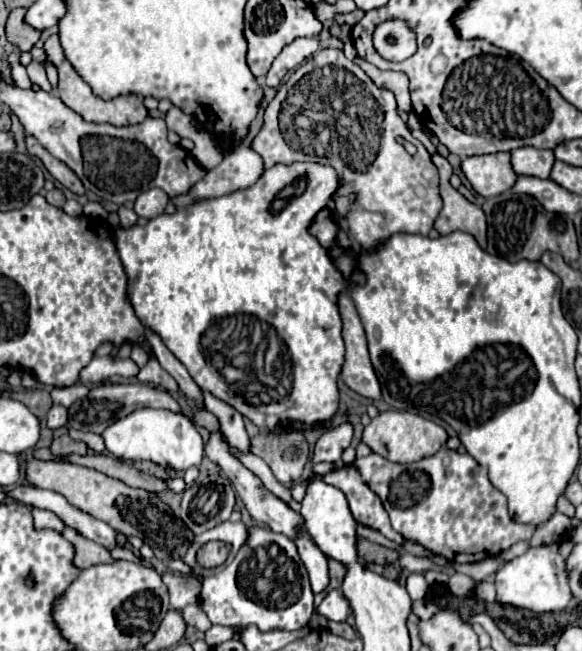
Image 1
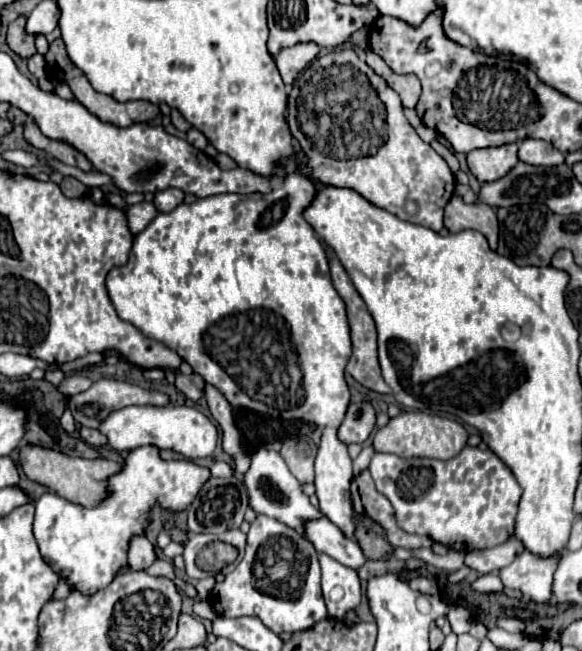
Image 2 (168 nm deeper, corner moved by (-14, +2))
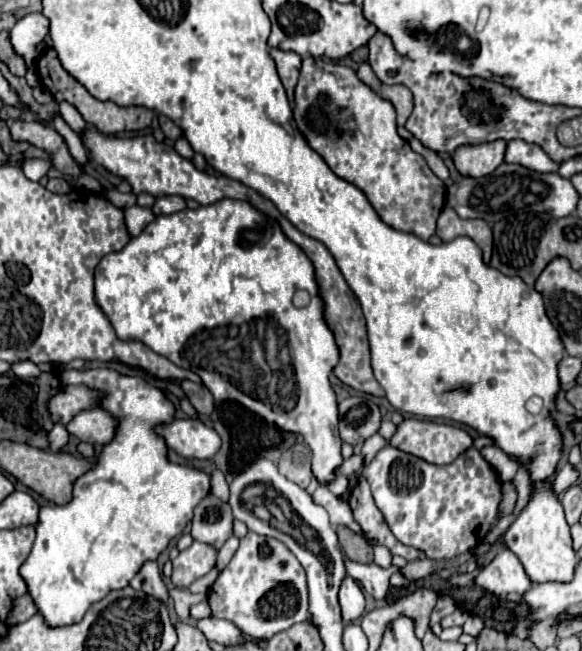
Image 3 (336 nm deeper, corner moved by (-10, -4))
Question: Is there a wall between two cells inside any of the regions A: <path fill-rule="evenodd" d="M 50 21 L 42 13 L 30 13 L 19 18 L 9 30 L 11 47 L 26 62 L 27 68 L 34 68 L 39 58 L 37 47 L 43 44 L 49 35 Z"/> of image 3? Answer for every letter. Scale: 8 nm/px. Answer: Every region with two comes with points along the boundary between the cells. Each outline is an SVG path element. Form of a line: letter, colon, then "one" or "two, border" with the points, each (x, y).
A: one

